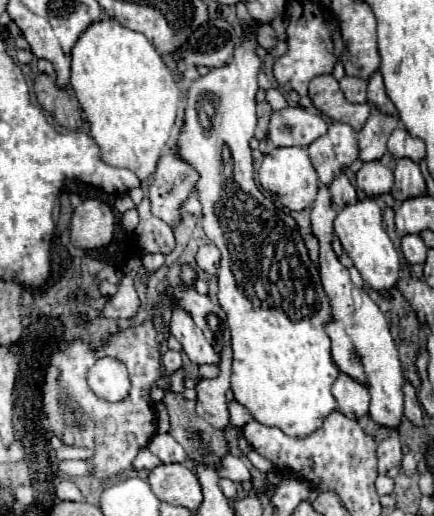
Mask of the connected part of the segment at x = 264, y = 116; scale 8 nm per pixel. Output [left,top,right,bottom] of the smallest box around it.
[256,101,272,141]

